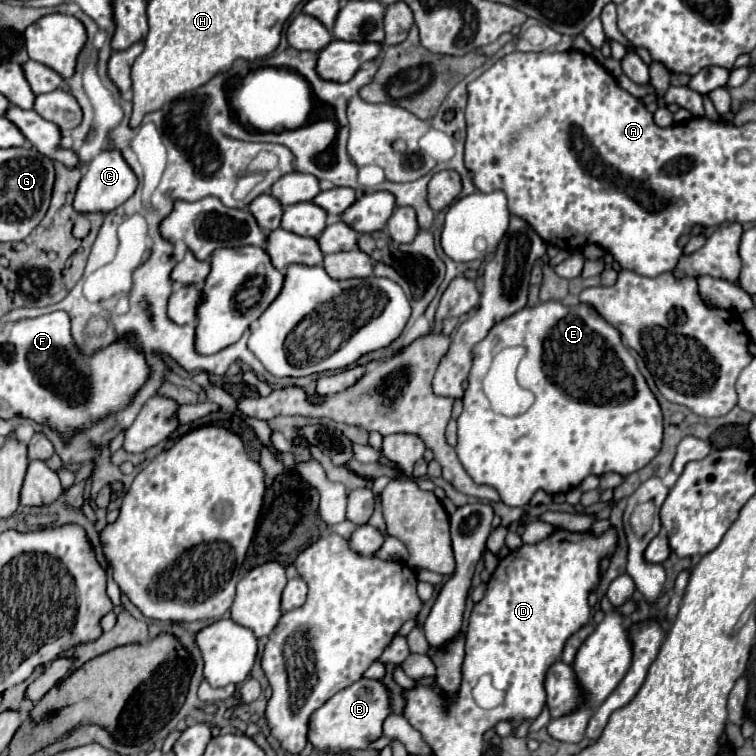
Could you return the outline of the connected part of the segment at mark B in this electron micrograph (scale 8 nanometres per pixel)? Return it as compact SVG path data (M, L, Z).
M358 679L350 687L338 691L310 717L308 741L320 751L348 751L368 749L378 737L382 737L382 723L392 713L390 689L378 679Z

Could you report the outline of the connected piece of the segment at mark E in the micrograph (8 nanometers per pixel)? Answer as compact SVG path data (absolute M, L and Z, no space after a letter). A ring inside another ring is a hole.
M544 301L544 303L534 305L534 307L524 307L522 311L514 313L512 317L508 317L508 319L500 321L498 325L494 325L494 327L490 329L488 337L474 347L472 355L474 355L474 359L472 359L472 369L470 369L470 375L468 375L468 389L466 389L466 393L464 393L464 411L462 411L460 417L458 417L456 455L458 455L460 463L462 463L462 467L466 469L466 473L468 473L478 485L490 485L490 487L494 487L494 489L498 491L500 499L502 499L506 505L510 505L510 507L524 507L524 505L528 505L530 497L532 497L538 489L544 489L546 493L558 493L558 491L568 493L570 489L578 487L584 477L588 477L588 475L592 475L592 473L594 473L594 475L604 475L604 473L608 473L608 471L616 471L616 473L620 473L620 475L634 473L634 471L642 469L644 465L648 465L648 463L656 457L656 453L660 451L660 447L662 447L662 411L660 411L660 405L658 405L656 397L652 395L652 391L648 389L646 379L644 379L642 373L638 371L636 359L634 359L634 357L630 355L630 351L624 347L622 337L620 337L620 331L616 331L592 305L586 305L586 303L564 305L562 301ZM512 345L522 345L522 347L526 347L526 355L524 355L522 365L520 365L520 369L518 369L518 383L520 383L522 387L530 389L530 391L534 393L534 397L536 397L534 405L532 405L522 417L496 415L496 413L488 407L486 395L484 395L484 391L482 391L482 379L484 379L484 375L486 375L486 371L488 371L494 355L496 355L498 351L506 349L506 347L512 347ZM598 385L604 385L602 389L606 391L600 405L598 405ZM598 421L600 421L602 433L604 433L604 447L606 447L606 449L600 449L600 445L598 445Z

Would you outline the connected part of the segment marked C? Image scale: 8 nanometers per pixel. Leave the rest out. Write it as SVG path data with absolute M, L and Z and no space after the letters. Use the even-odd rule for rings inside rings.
M104 149L98 157L94 157L90 161L90 165L80 181L78 193L74 197L74 209L82 211L82 213L94 213L94 211L110 213L116 207L120 207L130 195L134 195L136 187L138 187L138 177L130 169L130 165L124 161L122 153L118 149Z

